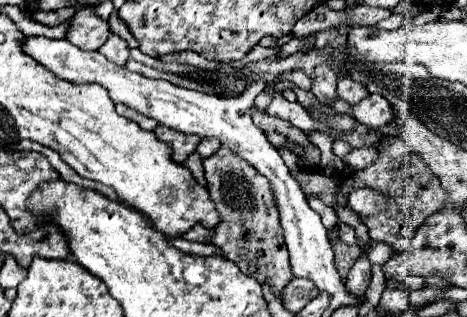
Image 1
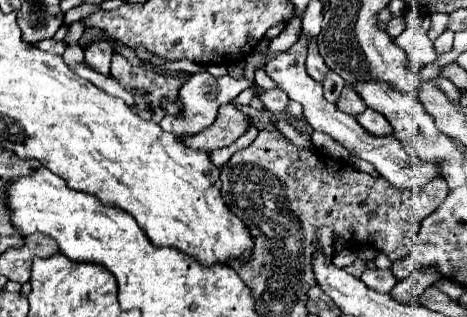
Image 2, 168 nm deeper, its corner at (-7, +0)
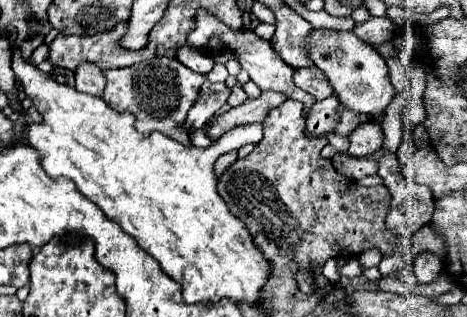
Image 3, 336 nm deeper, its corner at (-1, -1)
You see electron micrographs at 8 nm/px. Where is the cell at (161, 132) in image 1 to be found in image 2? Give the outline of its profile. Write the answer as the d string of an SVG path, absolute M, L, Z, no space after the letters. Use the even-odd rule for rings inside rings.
M223 104L217 112L215 122L201 130L199 134L191 134L191 136L177 136L183 140L183 144L187 144L189 148L195 150L215 150L215 148L225 148L229 146L233 140L237 140L247 128L249 128L249 118L245 114L241 114L239 110L235 110L231 104Z

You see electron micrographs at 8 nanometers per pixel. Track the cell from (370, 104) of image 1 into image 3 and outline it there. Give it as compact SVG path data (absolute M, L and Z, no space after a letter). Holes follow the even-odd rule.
M369 121L359 125L359 129L355 129L349 135L351 147L347 149L349 157L359 157L359 159L371 159L373 153L381 147L383 143L383 129L381 125Z

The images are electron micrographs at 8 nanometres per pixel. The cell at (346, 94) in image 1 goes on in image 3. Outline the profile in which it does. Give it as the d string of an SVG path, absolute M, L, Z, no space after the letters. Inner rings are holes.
M331 95L323 101L313 103L313 109L309 109L309 117L307 117L307 125L305 125L307 137L319 137L319 135L331 133L339 121L337 107L339 107L337 95Z

